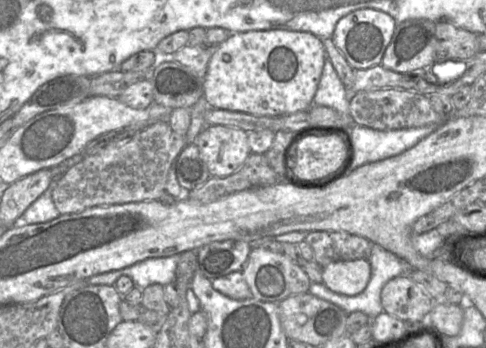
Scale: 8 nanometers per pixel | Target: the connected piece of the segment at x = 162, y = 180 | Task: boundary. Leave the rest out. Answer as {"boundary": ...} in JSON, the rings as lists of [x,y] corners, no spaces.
{"boundary":[[[168,121],[157,122],[137,133],[115,139],[55,178],[54,205],[63,215],[96,206],[158,200],[167,193],[169,170],[186,145],[186,136],[174,132]]]}

